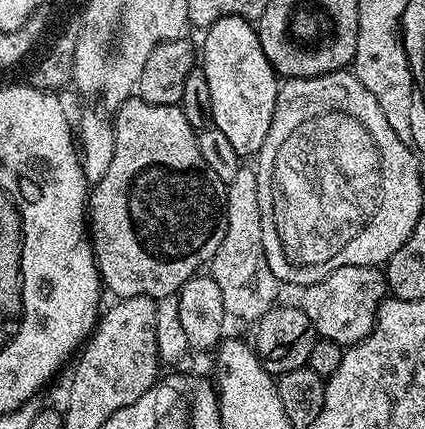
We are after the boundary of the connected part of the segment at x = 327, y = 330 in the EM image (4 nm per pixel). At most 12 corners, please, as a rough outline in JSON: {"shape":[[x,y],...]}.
{"shape":[[373,265],[337,267],[302,290],[322,340],[350,347],[388,300]]}

